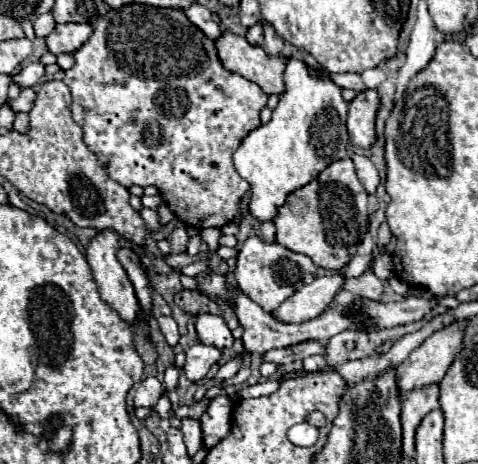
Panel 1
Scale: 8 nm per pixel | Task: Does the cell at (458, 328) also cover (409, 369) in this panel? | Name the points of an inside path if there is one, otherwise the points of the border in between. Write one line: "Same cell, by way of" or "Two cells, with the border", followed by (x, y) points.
Same cell, by way of (410, 370)

